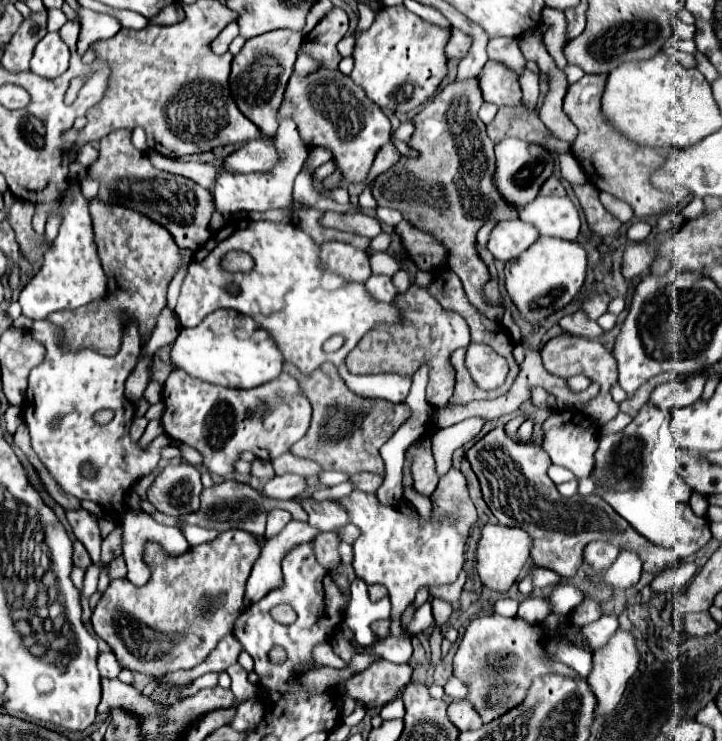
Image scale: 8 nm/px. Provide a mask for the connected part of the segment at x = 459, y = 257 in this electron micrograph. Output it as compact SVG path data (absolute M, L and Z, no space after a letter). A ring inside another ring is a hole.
M475 76L473 80L455 80L455 82L447 84L415 116L415 134L411 136L409 146L419 150L419 158L411 160L411 158L401 156L401 160L393 168L389 168L387 172L377 176L375 188L373 188L373 196L377 200L377 206L399 210L407 222L411 222L419 230L431 232L433 236L437 236L441 246L447 248L447 264L451 270L447 266L443 266L437 272L433 272L435 278L431 280L431 284L427 288L429 294L443 308L453 310L467 320L467 324L471 328L471 342L481 342L481 344L491 346L497 354L501 354L509 362L509 376L507 376L505 384L497 390L485 392L475 386L475 382L471 380L471 376L465 368L465 348L455 350L451 354L451 364L457 370L457 384L455 384L455 394L451 396L449 404L467 404L471 400L497 398L501 394L507 394L513 380L519 374L519 364L515 362L515 358L511 354L513 344L511 344L509 336L503 330L487 328L489 320L501 322L501 318L503 318L503 308L499 308L501 294L497 290L497 280L495 278L489 280L487 266L475 250L477 230L487 220L517 218L517 210L511 208L499 196L499 192L495 190L495 186L491 182L493 164L495 164L493 142L499 144L505 138L521 138L521 140L529 140L531 144L561 144L557 138L549 136L549 130L541 124L537 112L535 110L527 112L525 106L499 108L495 120L491 124L487 124L487 132L485 132L485 124L477 118L477 110L481 108L481 104L483 104L483 96L481 96L481 88L479 88L479 76ZM483 286L485 286L487 304L483 302Z

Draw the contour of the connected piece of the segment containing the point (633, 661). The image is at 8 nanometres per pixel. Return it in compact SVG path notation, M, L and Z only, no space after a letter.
M617 630L611 636L609 644L593 654L593 670L587 676L587 684L589 684L589 688L593 692L593 696L597 698L597 708L595 708L593 720L609 714L619 704L629 678L637 670L637 664L639 664L639 654L637 654L637 648L635 648L635 636L631 632Z

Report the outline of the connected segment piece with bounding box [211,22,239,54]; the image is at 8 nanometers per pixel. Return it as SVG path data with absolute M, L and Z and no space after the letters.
M231 22L231 24L229 24L227 28L223 28L223 32L213 40L211 50L213 50L215 54L225 54L225 52L229 50L231 40L233 40L237 34L239 34L239 28L237 28L237 24L235 24L235 22Z

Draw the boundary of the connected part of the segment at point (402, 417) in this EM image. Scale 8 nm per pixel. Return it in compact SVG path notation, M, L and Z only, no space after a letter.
M285 362L283 372L299 380L301 392L305 392L313 406L309 432L291 448L291 452L301 458L315 460L325 470L339 470L349 476L357 472L383 474L383 458L379 448L395 434L395 430L399 430L399 426L409 418L411 410L405 404L357 396L347 388L333 364L323 364L311 376L305 376L293 364Z

